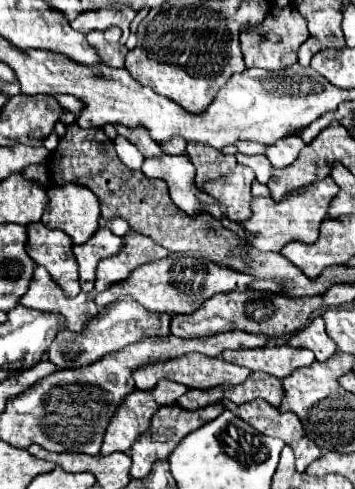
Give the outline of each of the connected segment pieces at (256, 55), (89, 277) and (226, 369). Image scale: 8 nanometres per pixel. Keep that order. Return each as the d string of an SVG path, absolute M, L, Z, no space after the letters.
M293 5L283 7L283 9L273 7L273 13L269 13L261 25L241 33L241 51L243 51L247 67L261 67L261 69L277 71L297 61L297 51L307 41L307 37L309 37L307 23Z
M107 227L97 229L97 233L83 245L73 245L73 253L75 259L79 263L79 283L81 283L81 291L89 293L93 291L93 283L95 283L95 267L101 259L111 257L119 251L121 247L121 237L113 235Z
M187 353L187 355L177 357L177 359L155 361L155 363L143 365L141 369L133 371L133 379L135 379L135 387L143 389L143 391L153 389L157 385L157 381L161 381L161 379L171 379L171 381L183 383L189 389L211 389L211 387L217 387L217 385L239 385L241 381L245 381L249 377L249 373L251 373L249 369L227 363L219 357L207 357L203 353Z

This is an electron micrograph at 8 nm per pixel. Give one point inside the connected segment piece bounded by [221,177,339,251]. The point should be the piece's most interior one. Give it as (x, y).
(273, 224)

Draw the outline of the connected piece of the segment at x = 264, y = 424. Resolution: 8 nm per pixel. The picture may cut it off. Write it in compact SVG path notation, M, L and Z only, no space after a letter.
M227 401L225 405L231 413L253 425L259 433L269 437L283 439L295 453L297 459L297 471L305 471L309 463L319 459L321 451L309 437L305 437L305 429L301 421L293 413L281 413L277 407L269 405L267 401L251 401L243 405L235 405Z

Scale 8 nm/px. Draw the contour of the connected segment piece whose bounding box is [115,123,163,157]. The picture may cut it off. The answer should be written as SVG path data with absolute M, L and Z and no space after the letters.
M117 123L115 129L117 129L117 133L119 133L121 137L129 139L131 143L135 143L137 149L139 149L145 157L149 157L149 155L163 155L161 147L151 139L151 135L147 133L145 127L135 127L135 129L131 129L131 127L125 127L125 125L119 125L119 123Z

